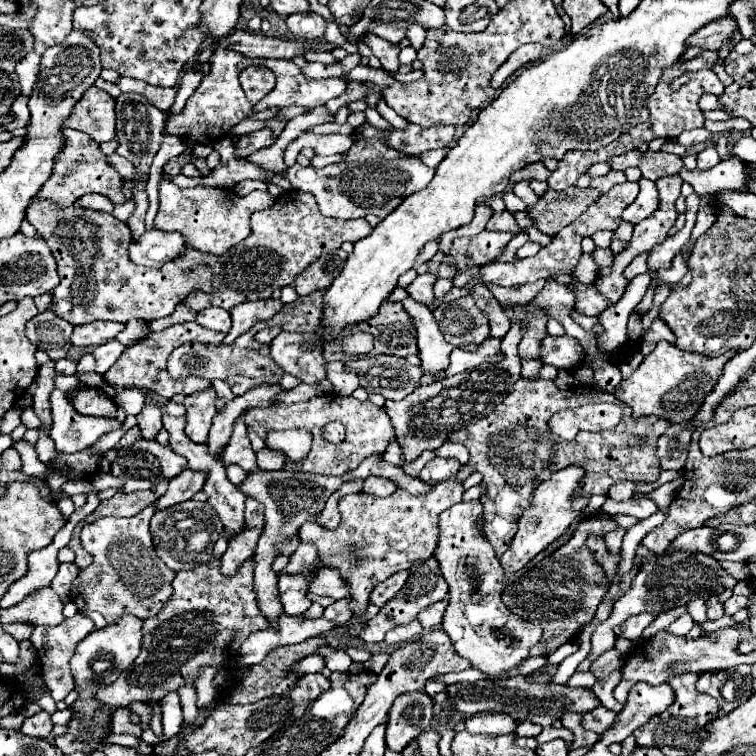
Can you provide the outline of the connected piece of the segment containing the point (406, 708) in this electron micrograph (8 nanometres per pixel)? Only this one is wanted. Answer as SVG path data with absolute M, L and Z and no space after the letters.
M425 692L401 694L391 710L387 722L387 748L401 752L409 742L417 740L421 732L429 728L433 718L433 700Z

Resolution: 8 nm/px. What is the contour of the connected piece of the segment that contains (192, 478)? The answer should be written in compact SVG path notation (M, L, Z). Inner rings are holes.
M191 468L183 470L177 478L169 480L169 490L161 500L157 500L157 510L169 508L173 504L191 500L193 494L197 494L205 484L205 472L193 472Z

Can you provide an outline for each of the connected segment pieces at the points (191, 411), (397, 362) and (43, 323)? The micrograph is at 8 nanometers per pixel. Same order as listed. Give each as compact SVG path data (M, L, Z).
M207 388L207 390L185 396L183 404L187 408L185 434L197 444L205 444L209 428L211 428L211 420L217 414L213 388Z
M371 356L349 360L347 368L359 374L361 386L369 394L381 394L387 400L403 400L421 382L421 366L411 366L405 358L397 356Z
M47 310L47 312L43 312L43 314L37 314L33 320L27 322L27 338L29 338L37 348L45 350L45 352L49 354L49 358L55 360L55 362L67 356L67 352L69 352L69 348L71 348L71 340L69 340L71 332L73 332L73 326L71 326L67 320L61 320L53 310Z

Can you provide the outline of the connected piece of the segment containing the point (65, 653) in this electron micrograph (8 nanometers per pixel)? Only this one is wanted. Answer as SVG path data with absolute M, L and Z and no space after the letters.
M75 614L73 618L67 618L67 620L63 620L63 622L57 624L57 626L49 626L49 628L41 626L41 628L35 628L35 630L33 630L31 642L33 642L33 646L37 648L37 662L41 664L43 680L45 680L45 684L49 686L51 696L53 696L55 702L65 700L65 696L75 688L75 678L73 678L73 672L71 672L69 660L71 660L71 656L75 654L77 644L79 644L87 634L91 634L93 628L95 628L93 620L89 620L87 616Z

